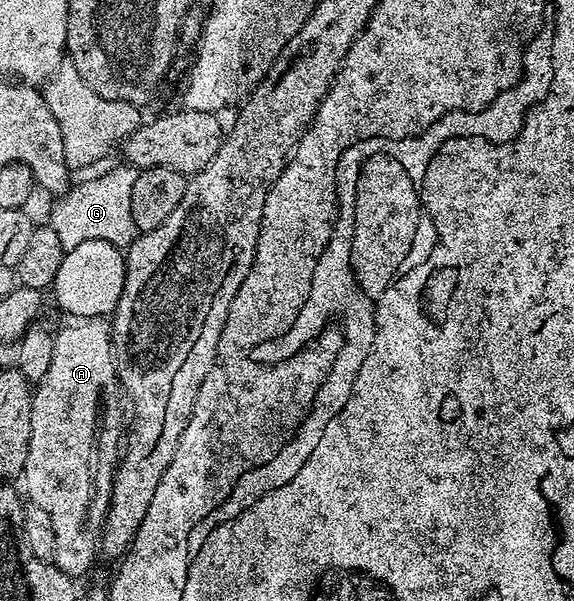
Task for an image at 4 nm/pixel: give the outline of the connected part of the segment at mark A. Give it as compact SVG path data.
M90 318L85 322L74 322L71 328L57 329L54 345L52 346L52 363L48 365L48 374L44 374L42 379L37 381L32 392L32 438L28 442L28 458L26 459L26 470L24 481L26 480L26 492L29 503L40 506L52 518L52 531L56 534L56 550L54 551L53 563L65 576L79 578L94 562L99 555L98 543L102 537L102 523L106 521L106 515L110 509L110 495L112 494L112 482L114 481L114 471L118 469L120 453L124 447L124 416L118 413L116 405L110 401L110 395L116 392L116 361L114 359L114 348L110 344L110 325L105 319Z

